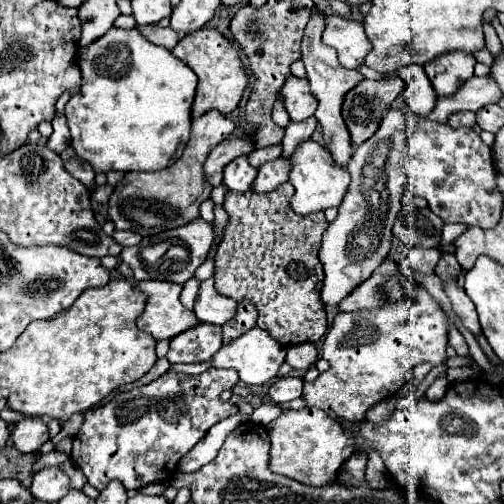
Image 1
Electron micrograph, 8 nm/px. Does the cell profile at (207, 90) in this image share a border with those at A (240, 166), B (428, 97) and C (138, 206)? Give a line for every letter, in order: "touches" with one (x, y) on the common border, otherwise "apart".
A: apart
B: apart
C: touches (211, 110)

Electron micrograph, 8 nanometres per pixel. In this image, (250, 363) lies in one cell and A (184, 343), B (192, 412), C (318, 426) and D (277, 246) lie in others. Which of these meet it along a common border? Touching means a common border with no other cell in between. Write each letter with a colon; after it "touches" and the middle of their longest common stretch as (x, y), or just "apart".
A: touches (198, 362)
B: touches (187, 373)
C: apart
D: touches (271, 335)

